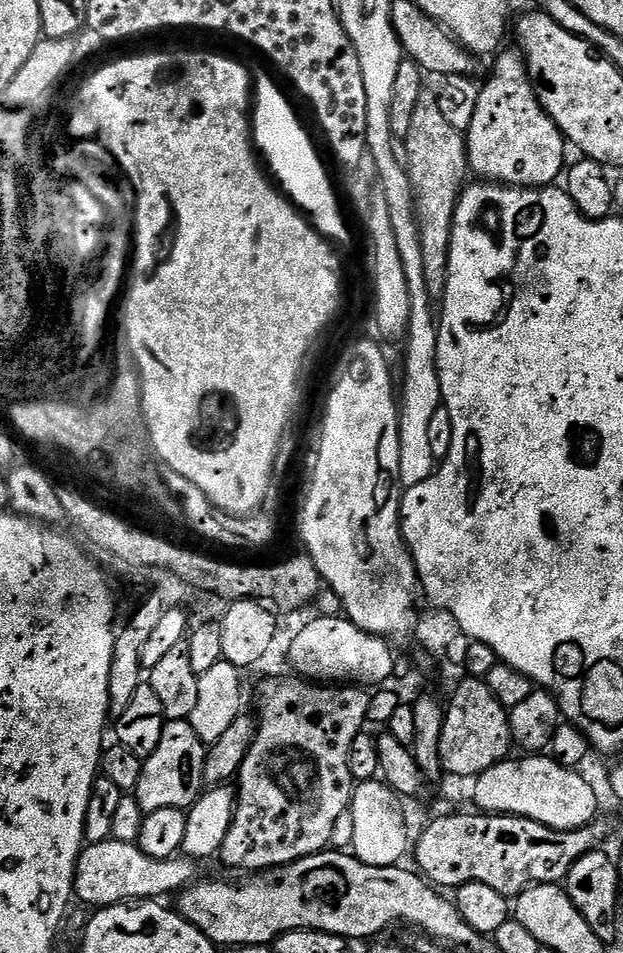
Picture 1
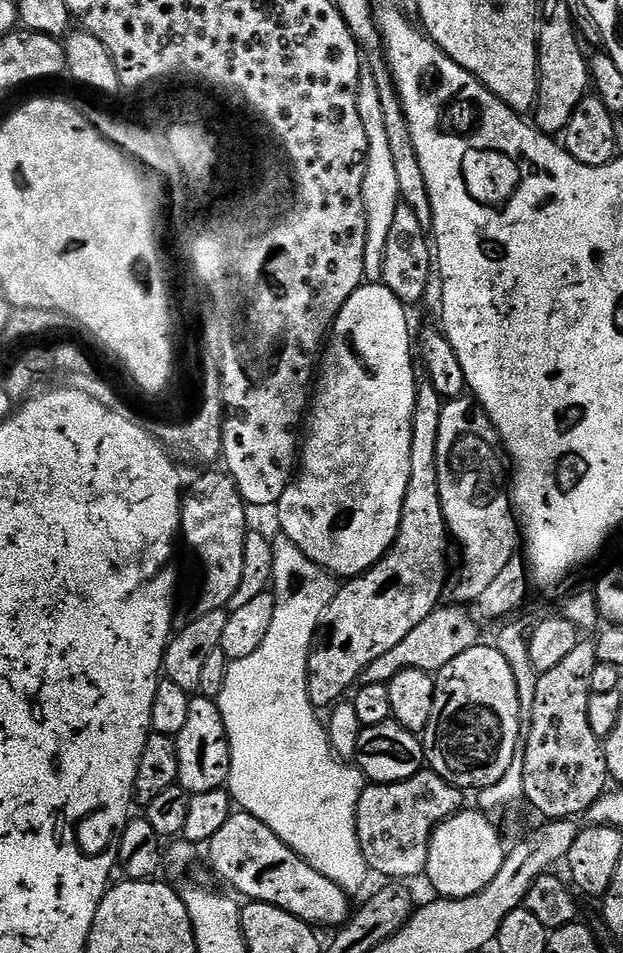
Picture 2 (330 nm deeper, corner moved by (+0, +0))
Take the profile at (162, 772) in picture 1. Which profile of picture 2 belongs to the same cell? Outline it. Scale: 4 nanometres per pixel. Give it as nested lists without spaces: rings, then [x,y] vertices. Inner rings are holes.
[[[199,694],[190,699],[186,726],[175,736],[178,750],[178,783],[192,796],[224,788],[230,774],[230,742],[222,722],[220,705],[215,699]]]

